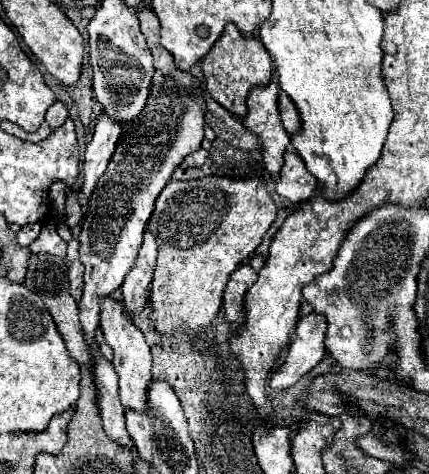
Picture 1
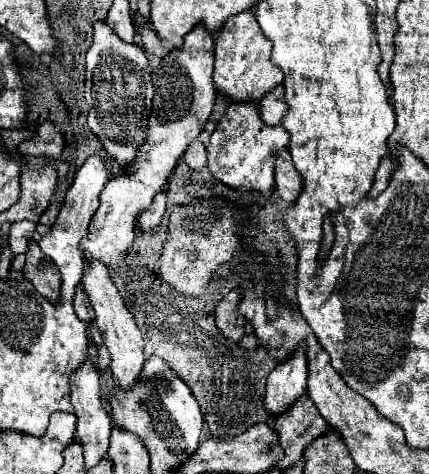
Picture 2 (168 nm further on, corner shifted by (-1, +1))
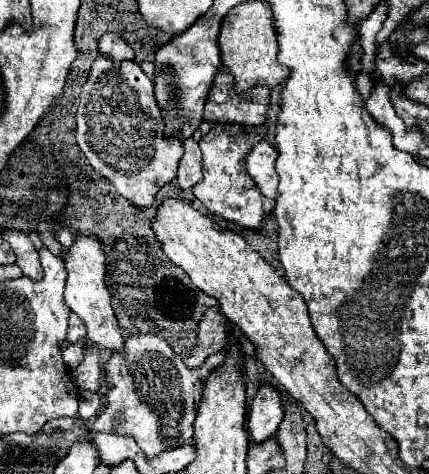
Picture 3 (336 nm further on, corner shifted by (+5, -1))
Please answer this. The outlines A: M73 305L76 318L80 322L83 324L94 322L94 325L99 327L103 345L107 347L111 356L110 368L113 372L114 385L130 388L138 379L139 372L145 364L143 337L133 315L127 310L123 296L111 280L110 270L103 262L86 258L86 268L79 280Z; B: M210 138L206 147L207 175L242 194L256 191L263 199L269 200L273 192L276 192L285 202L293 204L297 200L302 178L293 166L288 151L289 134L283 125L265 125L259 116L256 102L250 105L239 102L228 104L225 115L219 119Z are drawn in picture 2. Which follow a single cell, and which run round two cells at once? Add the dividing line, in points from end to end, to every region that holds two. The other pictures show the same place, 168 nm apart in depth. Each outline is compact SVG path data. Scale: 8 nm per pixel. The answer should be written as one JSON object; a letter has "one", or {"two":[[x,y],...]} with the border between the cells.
{"A":{"two":[[78,289],[87,297],[95,314],[94,321]]},"B":{"two":[[287,148],[280,148],[272,156],[273,189],[275,191]]}}

